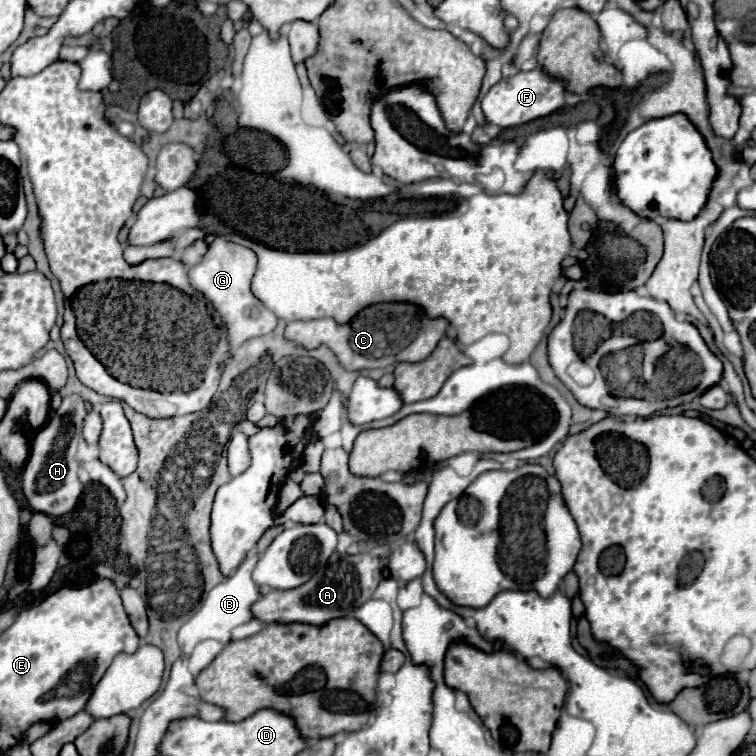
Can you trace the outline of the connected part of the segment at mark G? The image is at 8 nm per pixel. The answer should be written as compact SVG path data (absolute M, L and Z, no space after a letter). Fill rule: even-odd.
M216 236L216 240L208 246L204 260L188 270L192 286L202 292L222 314L228 326L228 338L232 348L240 346L248 338L270 334L278 324L278 318L250 290L250 280L256 272L256 264L258 258L250 248L226 240L224 236Z

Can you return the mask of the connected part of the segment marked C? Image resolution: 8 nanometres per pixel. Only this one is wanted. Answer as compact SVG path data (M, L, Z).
M394 302L394 304L374 304L362 310L350 324L342 326L332 318L310 320L310 322L290 322L286 326L286 338L302 344L304 348L316 348L326 344L338 358L340 366L350 372L386 368L398 362L422 362L426 360L438 342L444 338L448 322L444 318L428 318L422 308L414 304Z

